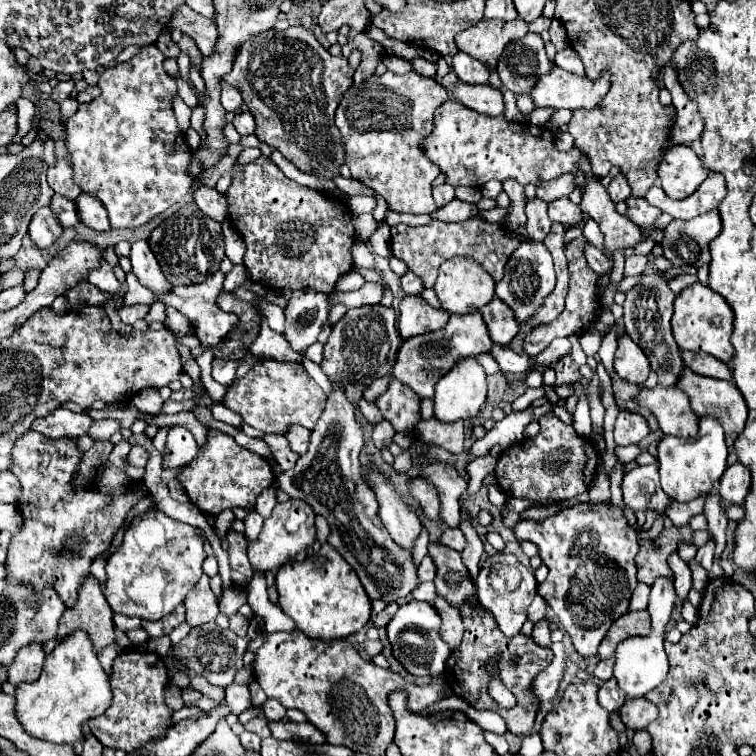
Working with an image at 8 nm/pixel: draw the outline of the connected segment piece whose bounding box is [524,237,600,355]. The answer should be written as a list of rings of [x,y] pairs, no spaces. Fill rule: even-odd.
[[[578,237],[566,247],[566,259],[568,259],[568,267],[570,267],[570,289],[566,295],[566,307],[558,315],[558,319],[554,319],[554,323],[550,323],[546,327],[538,327],[524,337],[524,353],[526,355],[538,355],[556,337],[568,337],[578,331],[582,331],[582,333],[588,331],[592,327],[594,319],[598,317],[598,313],[600,313],[600,303],[598,303],[598,293],[596,293],[598,275],[588,267],[588,263],[584,259],[584,245],[586,245],[586,239]]]

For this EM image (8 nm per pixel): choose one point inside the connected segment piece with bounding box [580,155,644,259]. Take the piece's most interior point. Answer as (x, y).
(619, 233)

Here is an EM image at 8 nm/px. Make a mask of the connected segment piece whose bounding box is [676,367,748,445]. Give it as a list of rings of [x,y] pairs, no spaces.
[[[688,367],[682,369],[678,383],[678,389],[682,389],[688,399],[690,399],[690,407],[696,415],[716,415],[718,419],[724,417],[724,433],[726,439],[730,439],[730,445],[734,443],[734,439],[738,437],[738,431],[742,431],[744,423],[746,423],[746,401],[742,399],[742,393],[738,391],[738,387],[734,387],[732,381],[718,381],[712,377],[702,377],[702,375],[694,375],[694,371],[690,371]]]

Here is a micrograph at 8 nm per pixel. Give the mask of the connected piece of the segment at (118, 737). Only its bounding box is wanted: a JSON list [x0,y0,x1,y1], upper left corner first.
[88,651,172,751]

